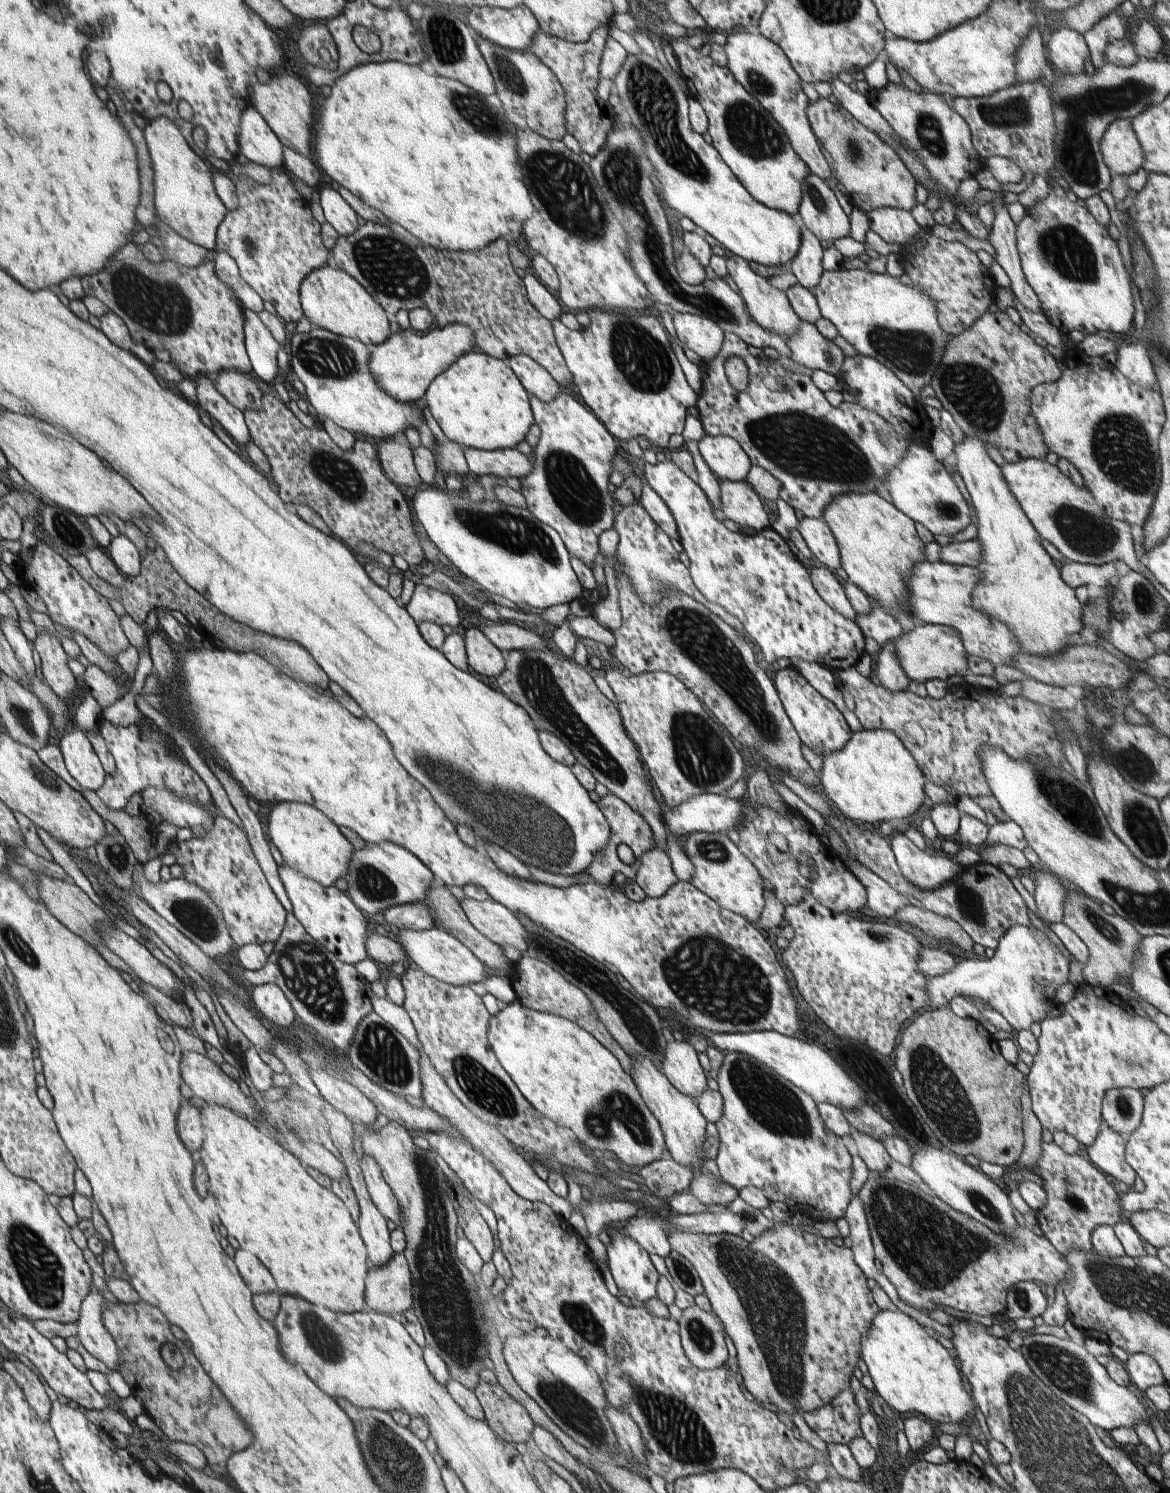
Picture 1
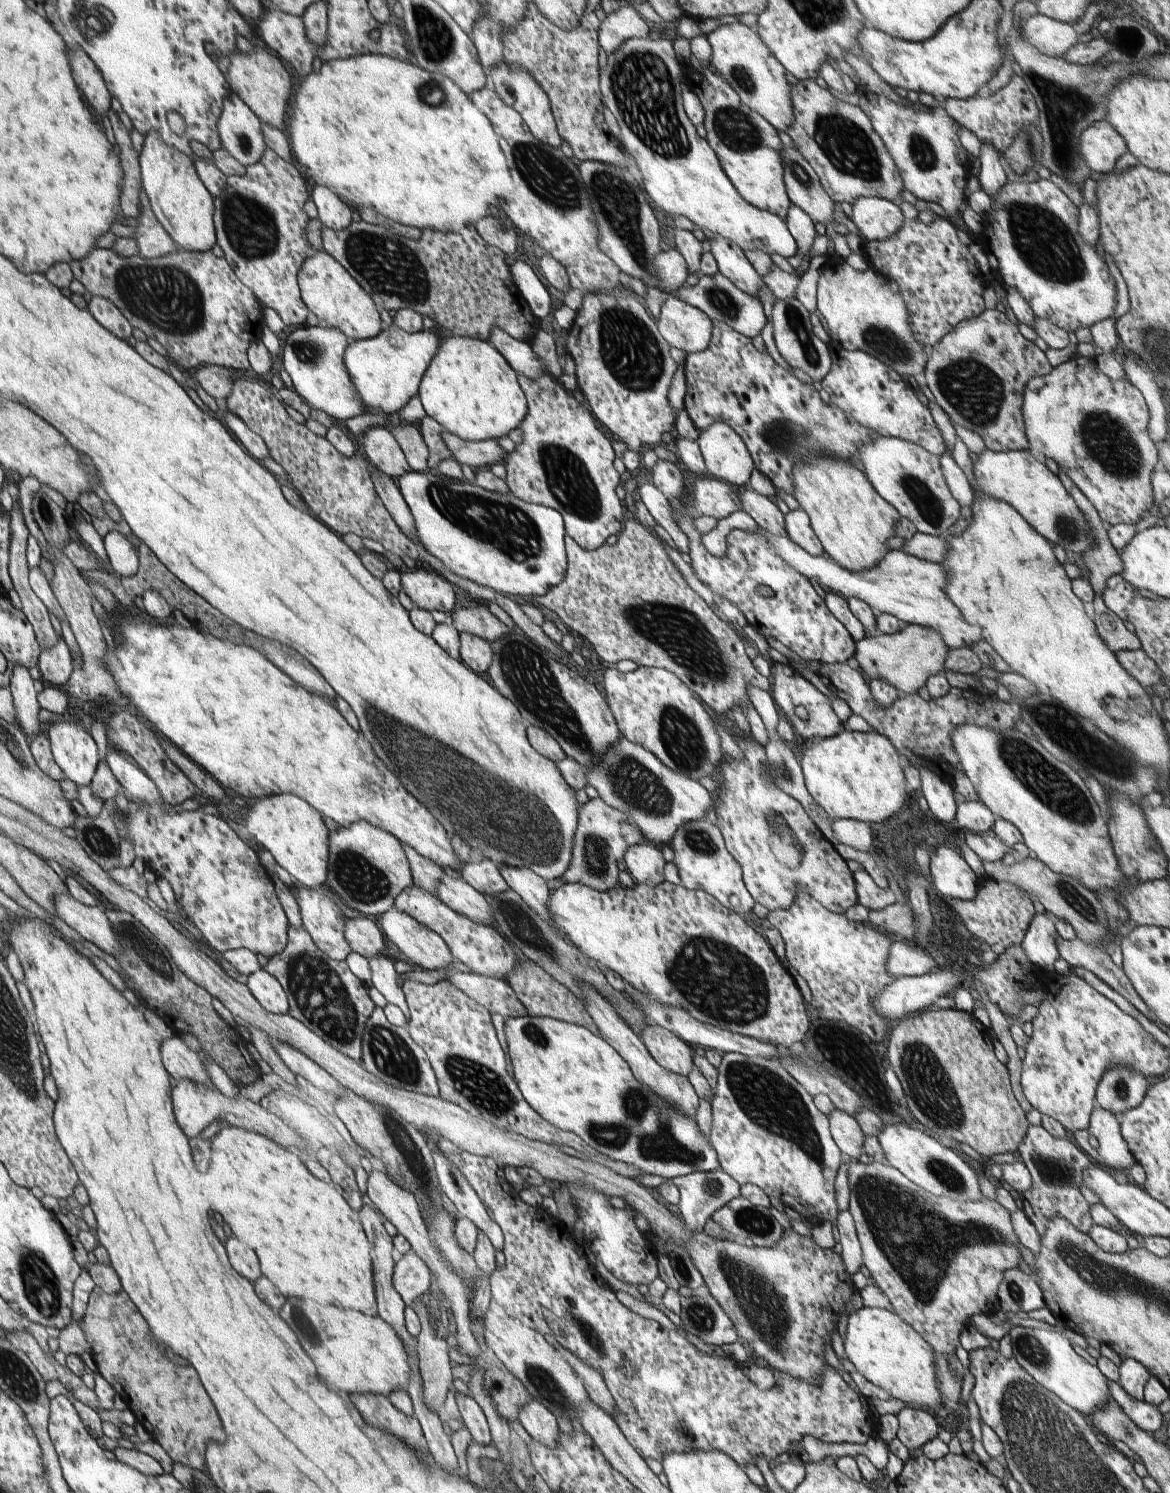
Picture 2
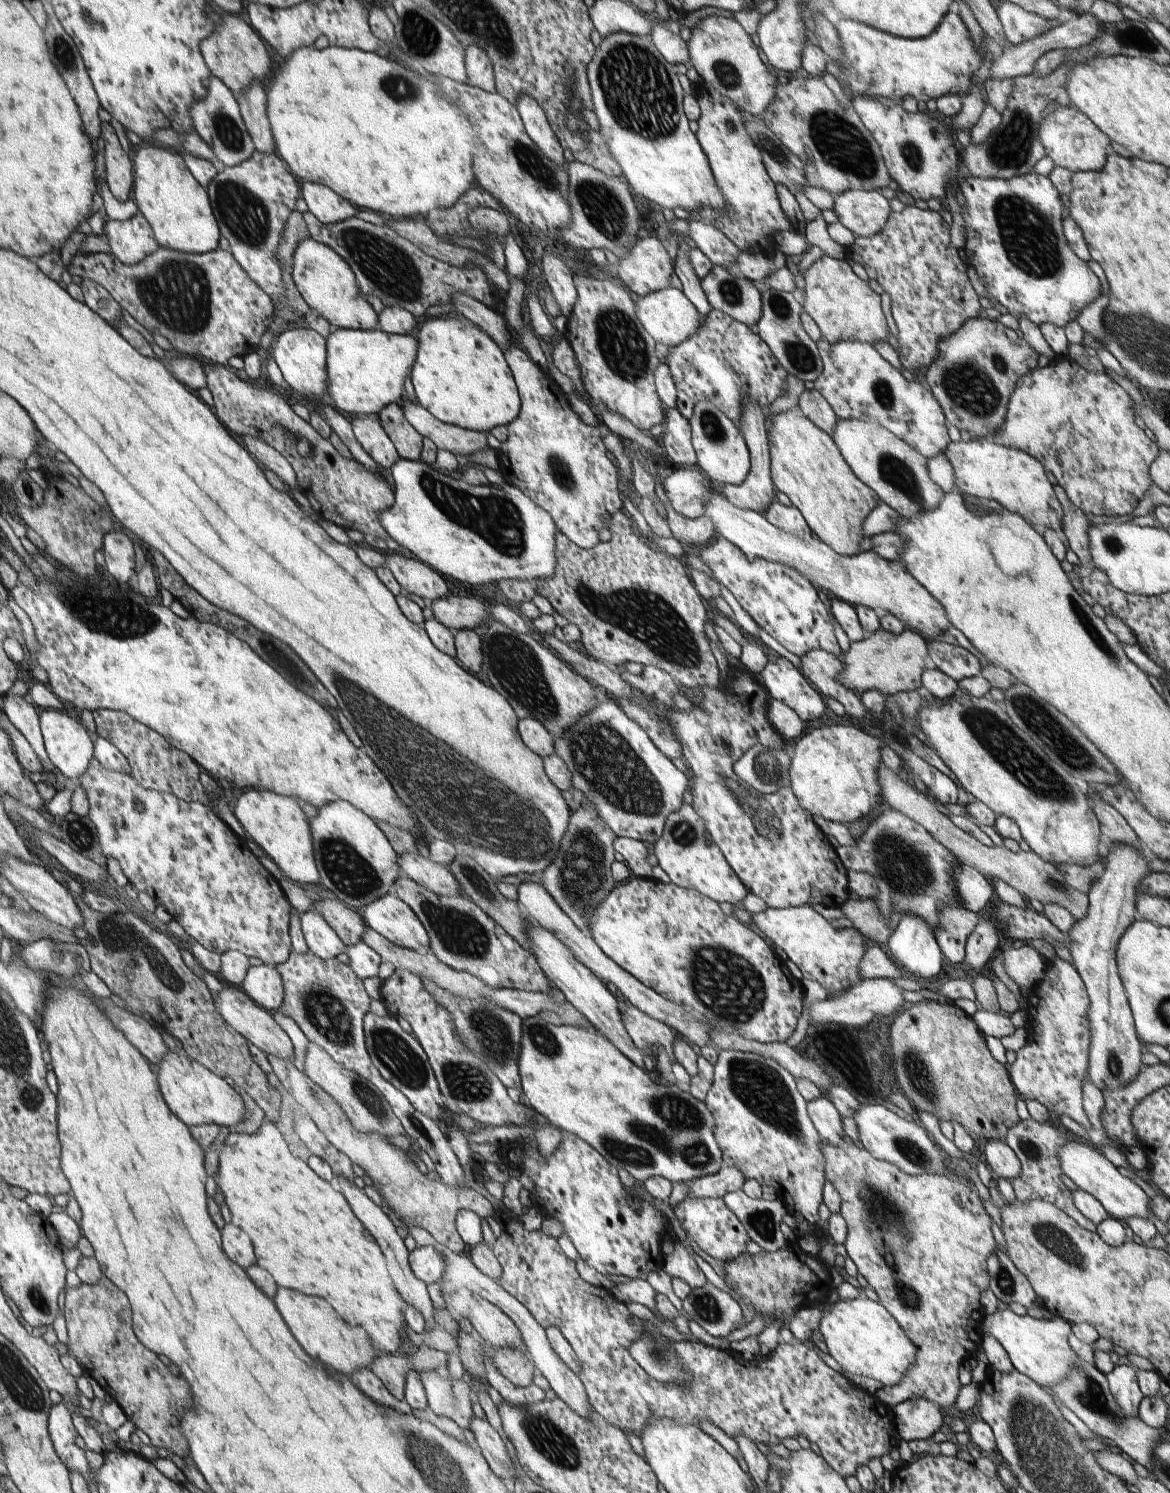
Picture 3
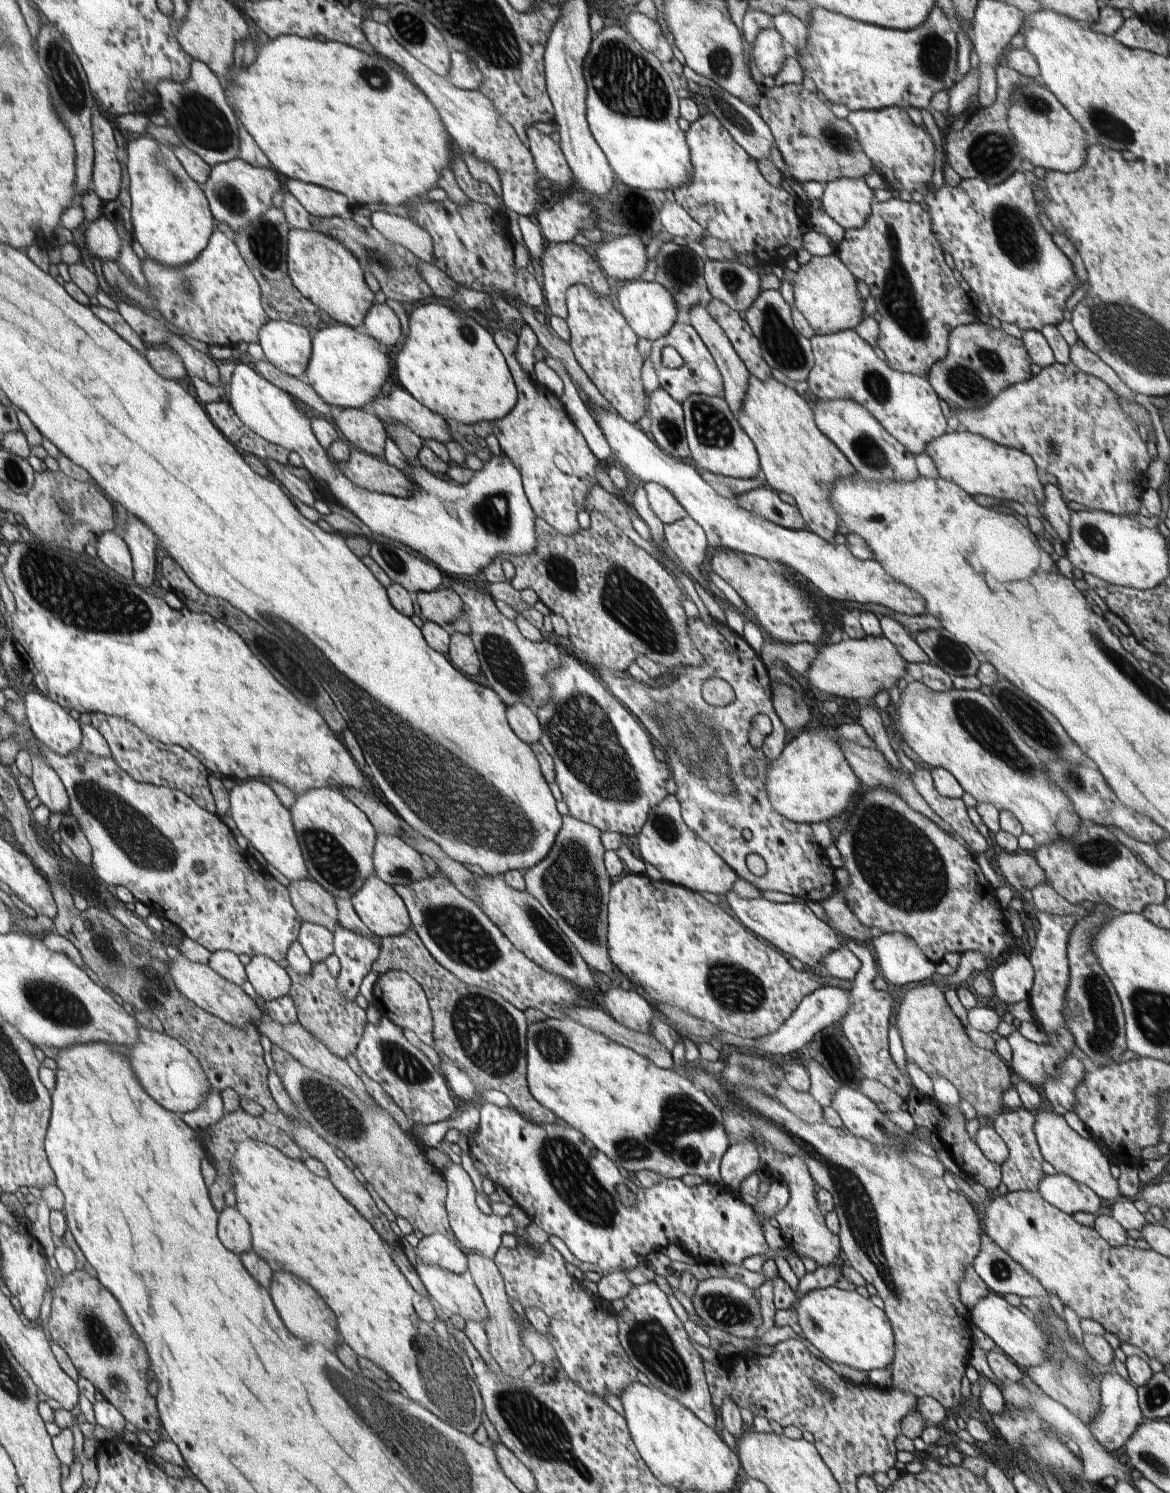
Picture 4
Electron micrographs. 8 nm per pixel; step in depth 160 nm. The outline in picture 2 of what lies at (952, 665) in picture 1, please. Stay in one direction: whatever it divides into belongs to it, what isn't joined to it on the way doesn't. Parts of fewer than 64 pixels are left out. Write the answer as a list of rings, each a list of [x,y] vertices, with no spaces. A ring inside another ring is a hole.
[[[907,625],[904,630],[885,635],[875,632],[856,642],[855,658],[868,679],[884,679],[895,686],[901,695],[918,692],[928,677],[943,673],[948,658],[949,646],[942,635],[932,627]]]

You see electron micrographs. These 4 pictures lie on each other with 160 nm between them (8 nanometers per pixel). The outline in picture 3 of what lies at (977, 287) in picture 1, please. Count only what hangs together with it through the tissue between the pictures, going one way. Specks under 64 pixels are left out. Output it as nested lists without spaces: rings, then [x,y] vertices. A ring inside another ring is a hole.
[[[906,206],[902,212],[893,212],[891,217],[888,219],[888,222],[884,225],[884,228],[878,234],[875,234],[870,238],[855,237],[854,244],[852,244],[852,247],[846,248],[845,252],[845,258],[862,265],[862,267],[866,269],[866,272],[868,272],[870,279],[876,280],[882,286],[884,291],[890,294],[892,300],[892,316],[898,328],[897,341],[902,350],[901,352],[898,352],[899,358],[904,368],[908,369],[915,376],[918,368],[926,370],[927,366],[933,361],[933,358],[936,356],[938,350],[937,346],[939,340],[943,340],[943,338],[946,338],[953,332],[956,332],[968,319],[983,315],[983,309],[978,301],[978,294],[974,291],[974,288],[970,283],[970,278],[968,277],[966,269],[961,266],[962,261],[960,258],[962,254],[952,245],[952,240],[950,239],[950,226],[944,221],[944,218],[939,212],[935,212],[930,209],[922,210],[915,206]]]

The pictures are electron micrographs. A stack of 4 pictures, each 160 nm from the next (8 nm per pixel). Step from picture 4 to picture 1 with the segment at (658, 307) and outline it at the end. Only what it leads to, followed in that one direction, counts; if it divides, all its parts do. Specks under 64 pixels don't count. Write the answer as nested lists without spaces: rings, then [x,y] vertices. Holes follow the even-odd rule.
[[[676,312],[672,317],[676,334],[684,343],[684,348],[694,350],[704,362],[719,355],[726,332],[716,322],[690,313]]]

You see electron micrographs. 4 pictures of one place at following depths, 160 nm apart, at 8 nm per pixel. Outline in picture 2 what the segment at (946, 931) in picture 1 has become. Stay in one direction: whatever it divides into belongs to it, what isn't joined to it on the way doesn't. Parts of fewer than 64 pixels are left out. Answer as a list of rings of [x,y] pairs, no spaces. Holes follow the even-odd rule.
[[[898,901],[877,911],[870,911],[868,922],[886,934],[894,934],[908,940],[914,939],[917,931],[908,901]]]

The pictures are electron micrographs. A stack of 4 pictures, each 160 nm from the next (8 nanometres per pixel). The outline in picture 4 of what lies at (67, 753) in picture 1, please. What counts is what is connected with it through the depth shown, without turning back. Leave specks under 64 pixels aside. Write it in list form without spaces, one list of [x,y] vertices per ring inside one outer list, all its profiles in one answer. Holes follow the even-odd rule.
[[[32,688],[24,697],[24,705],[26,725],[44,746],[62,755],[80,748],[80,724],[58,702]]]

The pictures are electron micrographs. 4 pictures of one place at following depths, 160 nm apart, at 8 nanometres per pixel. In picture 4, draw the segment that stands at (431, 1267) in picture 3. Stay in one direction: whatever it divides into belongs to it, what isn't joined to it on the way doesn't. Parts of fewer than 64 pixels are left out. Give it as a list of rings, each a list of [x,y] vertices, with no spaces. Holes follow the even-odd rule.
[[[446,1233],[424,1236],[415,1252],[426,1264],[436,1264],[440,1268],[459,1274],[468,1271],[466,1254],[460,1249],[457,1240],[450,1238]]]

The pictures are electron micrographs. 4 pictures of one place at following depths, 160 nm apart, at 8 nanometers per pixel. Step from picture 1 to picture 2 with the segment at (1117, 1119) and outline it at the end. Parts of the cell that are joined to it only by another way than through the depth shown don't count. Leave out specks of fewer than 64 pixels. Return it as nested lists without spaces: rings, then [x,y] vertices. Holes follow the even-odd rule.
[[[1112,1067],[1108,1069],[1100,1079],[1095,1098],[1098,1100],[1098,1104],[1100,1104],[1102,1109],[1119,1117],[1123,1112],[1140,1106],[1148,1089],[1148,1082],[1145,1076],[1126,1067]]]

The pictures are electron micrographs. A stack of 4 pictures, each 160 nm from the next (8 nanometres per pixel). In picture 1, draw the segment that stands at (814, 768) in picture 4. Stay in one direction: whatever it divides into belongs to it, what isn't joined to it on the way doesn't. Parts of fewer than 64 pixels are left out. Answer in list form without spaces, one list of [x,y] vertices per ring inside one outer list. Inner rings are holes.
[[[854,729],[842,750],[824,756],[823,770],[818,774],[828,800],[858,824],[872,826],[875,822],[908,818],[922,806],[927,795],[923,770],[904,743],[888,729]]]

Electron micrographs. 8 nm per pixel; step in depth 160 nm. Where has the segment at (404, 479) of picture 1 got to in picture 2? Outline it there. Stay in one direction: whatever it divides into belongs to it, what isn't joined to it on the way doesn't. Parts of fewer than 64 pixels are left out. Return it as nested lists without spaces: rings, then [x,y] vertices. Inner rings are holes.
[[[385,427],[369,428],[364,434],[364,454],[371,458],[380,472],[390,478],[400,478],[409,473],[411,466],[397,438]]]

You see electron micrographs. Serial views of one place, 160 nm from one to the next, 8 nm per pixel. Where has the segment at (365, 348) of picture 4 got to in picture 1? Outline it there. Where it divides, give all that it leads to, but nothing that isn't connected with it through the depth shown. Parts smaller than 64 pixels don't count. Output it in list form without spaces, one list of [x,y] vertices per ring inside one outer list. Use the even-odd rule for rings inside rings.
[[[453,324],[446,325],[439,328],[434,328],[426,334],[419,336],[412,329],[400,330],[398,334],[393,334],[388,337],[386,342],[376,346],[375,350],[372,349],[371,362],[369,369],[372,370],[373,378],[379,382],[379,385],[396,400],[405,403],[422,403],[423,398],[436,377],[447,372],[460,357],[472,350],[477,350],[475,341],[475,332],[466,325]]]

